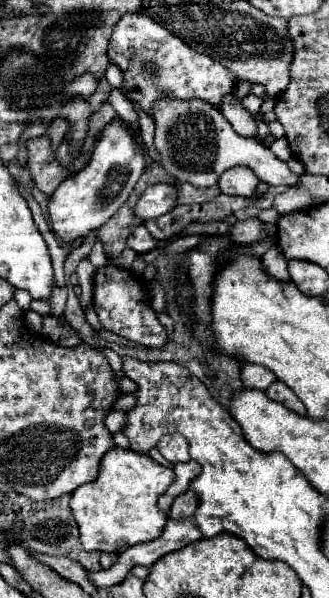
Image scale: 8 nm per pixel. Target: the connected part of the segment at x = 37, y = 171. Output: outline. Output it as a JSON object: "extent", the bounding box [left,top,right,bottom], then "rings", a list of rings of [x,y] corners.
{"extent":[27,136,69,196],"rings":[[[39,136],[39,138],[33,138],[27,142],[27,148],[29,148],[29,170],[31,170],[31,176],[33,176],[33,182],[37,184],[37,188],[51,196],[53,190],[65,180],[69,178],[69,170],[63,168],[57,158],[55,158],[55,152],[51,148],[51,138],[49,136]]]}

